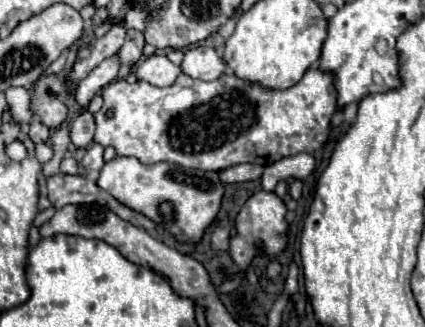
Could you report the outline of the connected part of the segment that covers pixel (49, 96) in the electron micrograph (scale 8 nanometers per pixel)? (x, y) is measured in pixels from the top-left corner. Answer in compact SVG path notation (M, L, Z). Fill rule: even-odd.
M44 77L30 87L32 111L48 127L58 127L66 119L66 97L68 87L58 77Z

